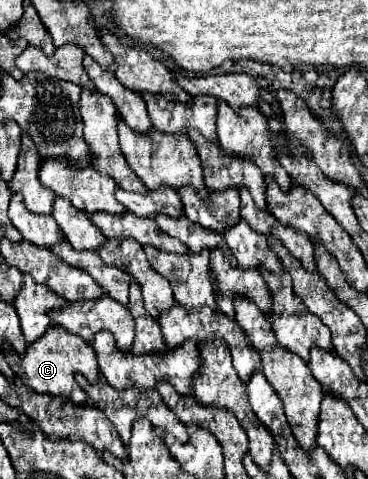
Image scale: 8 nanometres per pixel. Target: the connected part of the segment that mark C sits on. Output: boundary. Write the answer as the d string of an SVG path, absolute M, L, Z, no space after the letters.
M58 325L50 327L50 331L46 331L46 335L38 339L38 343L28 345L26 357L20 361L18 369L20 369L18 377L26 387L34 389L36 393L62 397L66 403L72 403L76 407L88 405L88 395L76 383L76 373L82 373L88 379L88 383L102 381L94 347L84 339L78 339L78 335L70 335L68 331L62 331L62 327Z

